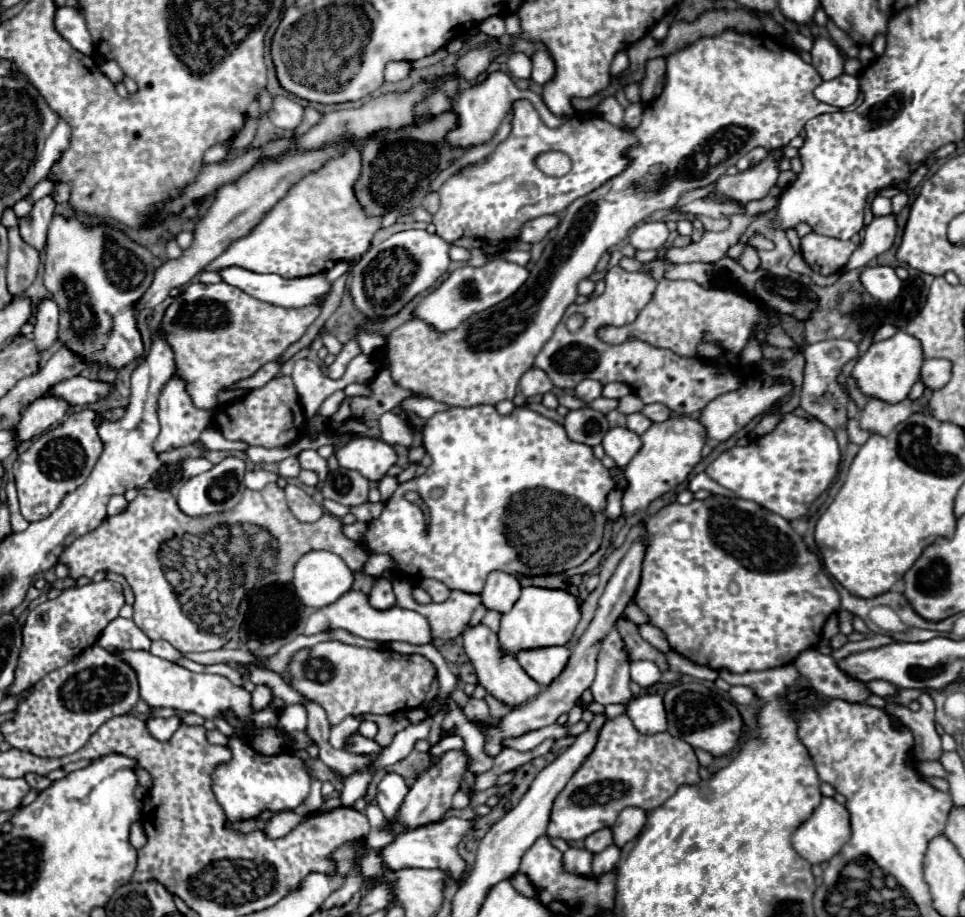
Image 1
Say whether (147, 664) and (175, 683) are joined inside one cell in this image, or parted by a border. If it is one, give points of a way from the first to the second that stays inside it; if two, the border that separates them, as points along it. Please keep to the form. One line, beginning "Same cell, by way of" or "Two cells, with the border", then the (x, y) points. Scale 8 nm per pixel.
Same cell, by way of (162, 677)

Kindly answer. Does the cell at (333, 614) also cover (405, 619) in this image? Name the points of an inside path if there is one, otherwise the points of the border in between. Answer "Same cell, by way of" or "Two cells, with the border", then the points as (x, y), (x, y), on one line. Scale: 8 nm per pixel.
Same cell, by way of (370, 621)

